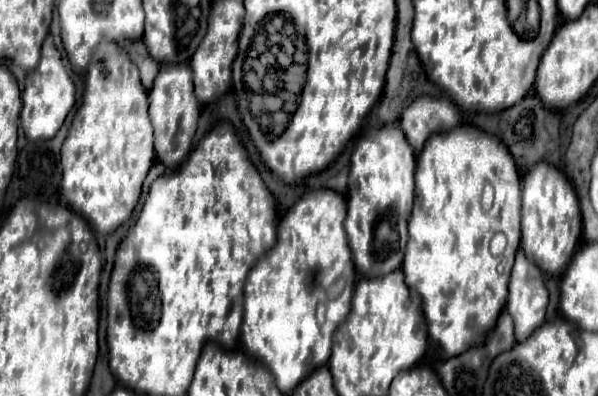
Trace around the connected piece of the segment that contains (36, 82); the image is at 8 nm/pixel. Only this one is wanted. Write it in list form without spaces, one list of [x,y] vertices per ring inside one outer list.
[[[47,35],[41,47],[41,61],[35,67],[35,71],[27,73],[25,81],[25,91],[23,91],[23,111],[21,111],[21,125],[27,135],[27,139],[51,139],[61,123],[65,121],[67,113],[75,105],[75,87],[73,81],[63,65],[63,57],[57,51],[53,43],[53,35]]]

